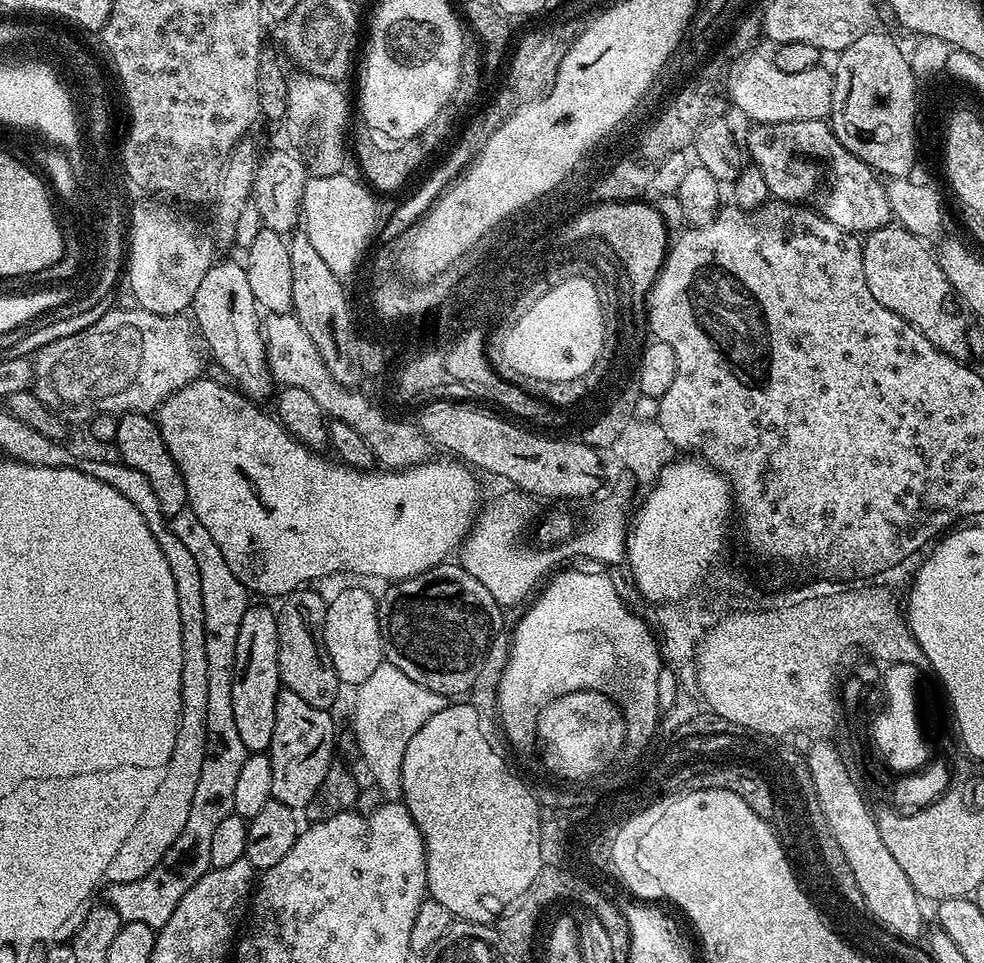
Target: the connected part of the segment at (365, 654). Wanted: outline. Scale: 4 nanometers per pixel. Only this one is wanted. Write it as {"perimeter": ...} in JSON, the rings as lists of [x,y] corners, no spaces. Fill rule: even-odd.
{"perimeter":[[[344,588],[336,597],[331,597],[325,610],[324,638],[341,685],[357,686],[366,682],[386,660],[377,597],[372,597],[364,588]]]}

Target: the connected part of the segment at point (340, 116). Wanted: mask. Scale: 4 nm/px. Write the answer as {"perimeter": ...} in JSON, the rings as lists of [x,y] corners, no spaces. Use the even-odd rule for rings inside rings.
{"perimeter":[[[293,71],[288,78],[290,102],[282,121],[288,135],[287,147],[295,152],[304,168],[313,176],[334,176],[344,164],[344,135],[348,132],[348,96],[334,80]]]}

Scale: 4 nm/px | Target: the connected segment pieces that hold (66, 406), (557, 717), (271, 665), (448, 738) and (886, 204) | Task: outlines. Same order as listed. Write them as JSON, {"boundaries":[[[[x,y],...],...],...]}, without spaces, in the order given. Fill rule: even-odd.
{"boundaries":[[[[113,307],[111,311],[106,313],[105,316],[98,317],[93,324],[86,325],[81,332],[76,332],[73,336],[60,336],[57,340],[52,340],[49,344],[42,345],[40,353],[34,356],[34,378],[32,382],[34,393],[42,403],[48,405],[49,408],[59,413],[60,416],[67,418],[69,421],[81,420],[81,422],[87,422],[93,420],[95,416],[101,416],[104,412],[113,414],[123,414],[126,412],[155,413],[166,398],[170,398],[175,392],[182,390],[182,386],[186,386],[191,380],[201,379],[202,373],[205,371],[206,363],[204,364],[203,358],[200,357],[201,345],[198,343],[198,332],[194,327],[193,321],[187,315],[163,316],[162,314],[147,312],[142,307],[136,309]]],[[[567,692],[552,700],[542,710],[536,723],[538,752],[544,755],[544,764],[553,777],[567,780],[570,776],[584,776],[584,772],[596,772],[600,764],[608,764],[608,756],[620,756],[624,750],[624,715],[622,710],[606,694],[597,692]]],[[[253,603],[246,610],[246,614],[242,614],[242,622],[238,626],[238,642],[232,671],[232,701],[234,723],[237,724],[238,734],[248,747],[249,753],[267,753],[274,734],[276,695],[282,691],[276,615],[272,608],[270,610]]],[[[452,702],[446,708],[439,710],[432,718],[410,739],[406,748],[405,757],[402,759],[402,803],[408,807],[418,830],[424,836],[424,853],[426,854],[426,874],[428,875],[428,896],[431,899],[442,902],[446,910],[450,910],[453,917],[464,922],[473,924],[491,925],[500,915],[500,911],[508,902],[513,901],[522,894],[528,886],[534,882],[539,874],[540,859],[540,806],[534,797],[529,795],[526,783],[519,780],[514,773],[508,769],[508,764],[492,749],[490,741],[484,737],[485,729],[482,727],[478,714],[468,702]]],[[[827,119],[756,124],[748,132],[746,152],[747,155],[748,152],[752,155],[751,163],[756,164],[758,170],[762,170],[762,178],[766,178],[769,193],[777,201],[803,204],[805,208],[811,208],[822,218],[834,222],[834,226],[838,226],[843,232],[867,234],[885,227],[893,219],[890,202],[884,189],[885,181],[866,162],[850,154],[846,146],[842,146],[842,142],[838,142]]]]}

